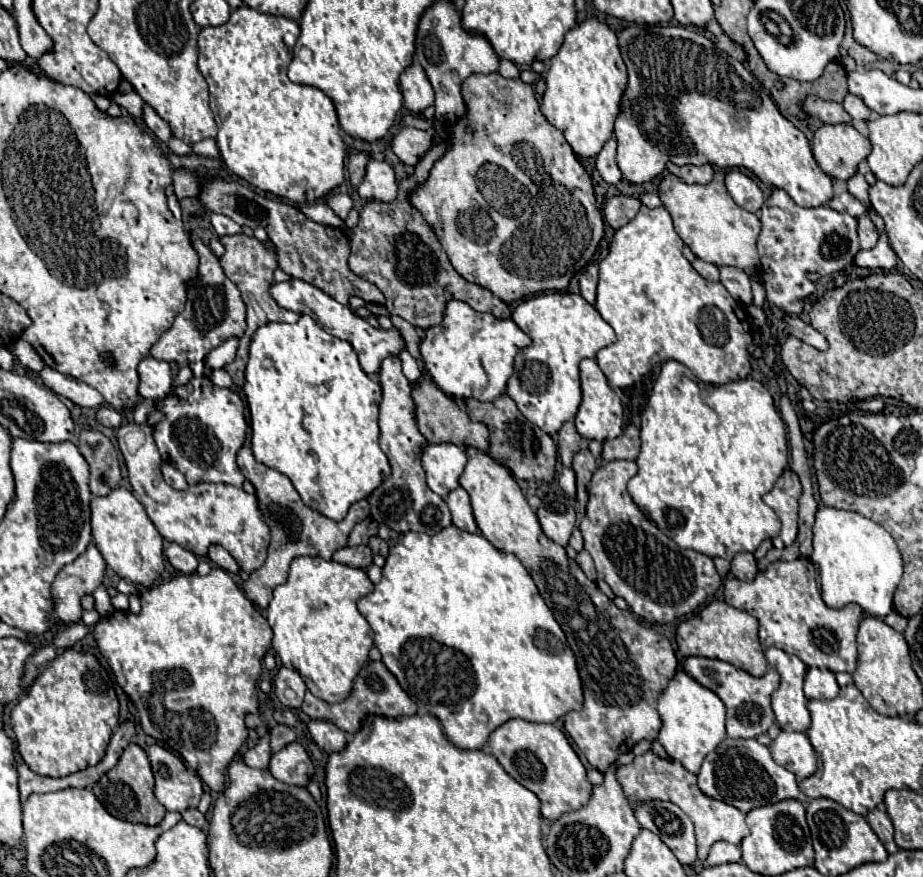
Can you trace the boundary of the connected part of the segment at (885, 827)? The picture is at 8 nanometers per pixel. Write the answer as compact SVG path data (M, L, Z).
M875 808L875 810L871 810L871 812L867 814L867 822L869 822L871 830L873 830L873 832L879 836L879 840L883 842L885 850L887 850L889 854L895 854L899 848L897 848L897 844L895 844L895 840L893 840L893 824L891 824L887 812Z

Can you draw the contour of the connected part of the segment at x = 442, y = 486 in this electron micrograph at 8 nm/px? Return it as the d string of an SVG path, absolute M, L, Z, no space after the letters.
M427 444L423 452L423 470L427 474L427 486L435 490L441 498L445 498L449 492L453 492L459 486L459 476L467 464L465 448L455 446L455 444Z

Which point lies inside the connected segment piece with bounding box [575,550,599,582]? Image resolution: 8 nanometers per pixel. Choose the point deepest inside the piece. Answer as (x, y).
(583, 559)

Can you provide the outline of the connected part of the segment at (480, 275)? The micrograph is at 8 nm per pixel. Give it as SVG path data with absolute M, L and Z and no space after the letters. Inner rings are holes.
M497 72L495 74L473 74L463 84L463 98L465 98L467 112L465 112L463 118L459 118L457 122L447 126L449 150L441 160L437 160L433 164L431 174L427 178L427 186L429 186L429 192L433 196L433 206L425 212L423 218L433 228L435 236L439 238L441 246L445 248L453 268L465 280L469 280L471 284L477 284L477 286L483 286L483 288L491 290L505 304L517 302L517 300L533 296L537 292L567 288L571 278L575 276L575 272L581 272L589 264L589 260L597 252L597 246L603 238L603 216L595 206L595 192L593 192L593 184L591 184L591 178L589 178L587 170L577 160L577 156L575 156L573 148L567 144L565 136L555 126L551 126L547 122L547 118L541 114L533 88L529 84L523 84L519 78L517 80L507 80Z

